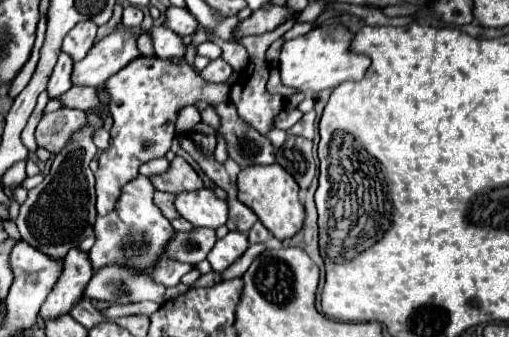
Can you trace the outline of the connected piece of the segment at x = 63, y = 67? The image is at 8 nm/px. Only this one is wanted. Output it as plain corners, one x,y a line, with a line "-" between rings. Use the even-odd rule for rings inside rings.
60,52
60,58
58,58
58,62
56,62
56,66
54,66
52,78
50,78
48,88
46,88
48,94
50,94
50,98
60,96
60,94
64,94
66,90
72,88
72,82
70,82
72,64
74,64
72,58
70,58
66,52

